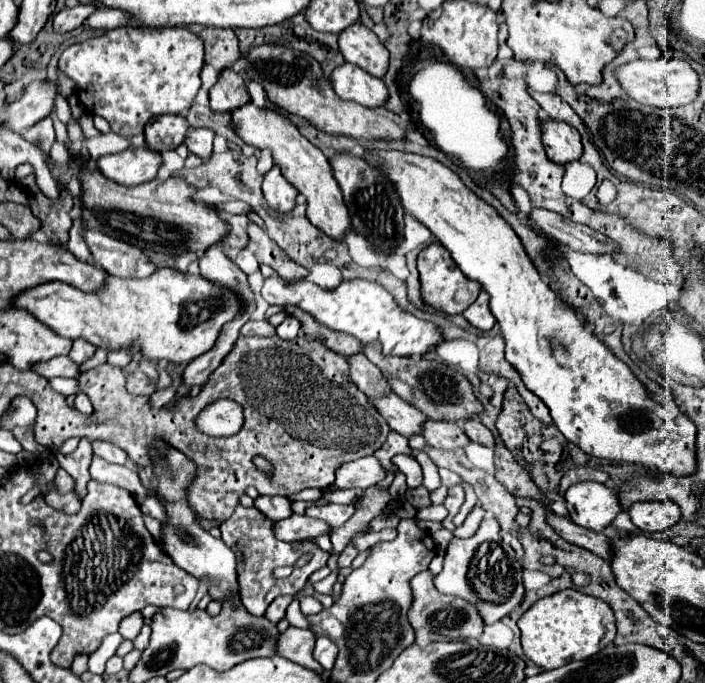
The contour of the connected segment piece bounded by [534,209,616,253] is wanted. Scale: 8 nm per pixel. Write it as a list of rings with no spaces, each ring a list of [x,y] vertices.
[[[534,209],[534,221],[552,237],[556,237],[560,243],[580,251],[580,253],[610,253],[614,251],[614,241],[606,235],[592,231],[586,225],[568,221],[566,217],[560,217],[558,213],[546,211],[546,209]]]

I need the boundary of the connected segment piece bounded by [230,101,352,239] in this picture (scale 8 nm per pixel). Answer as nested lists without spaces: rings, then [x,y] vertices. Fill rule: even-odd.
[[[248,101],[248,105],[242,105],[240,109],[230,113],[230,127],[246,145],[272,151],[274,163],[282,169],[282,175],[306,197],[306,215],[312,225],[322,229],[332,239],[342,239],[344,233],[352,229],[348,209],[344,205],[340,187],[332,175],[328,157],[324,157],[324,153],[316,145],[312,145],[284,113],[268,107],[258,107]]]

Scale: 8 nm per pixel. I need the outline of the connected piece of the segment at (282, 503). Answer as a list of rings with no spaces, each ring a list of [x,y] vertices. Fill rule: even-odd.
[[[260,495],[258,499],[254,499],[254,507],[260,509],[260,513],[264,513],[268,519],[276,519],[276,521],[292,515],[290,501],[278,495]]]

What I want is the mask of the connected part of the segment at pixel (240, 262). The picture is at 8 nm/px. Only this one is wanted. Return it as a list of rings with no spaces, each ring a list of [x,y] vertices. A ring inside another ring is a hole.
[[[244,247],[244,249],[238,251],[238,257],[234,259],[234,263],[236,263],[236,265],[238,265],[246,275],[250,275],[252,271],[256,271],[256,269],[260,267],[260,263],[256,261],[254,253],[252,253],[248,247]]]

